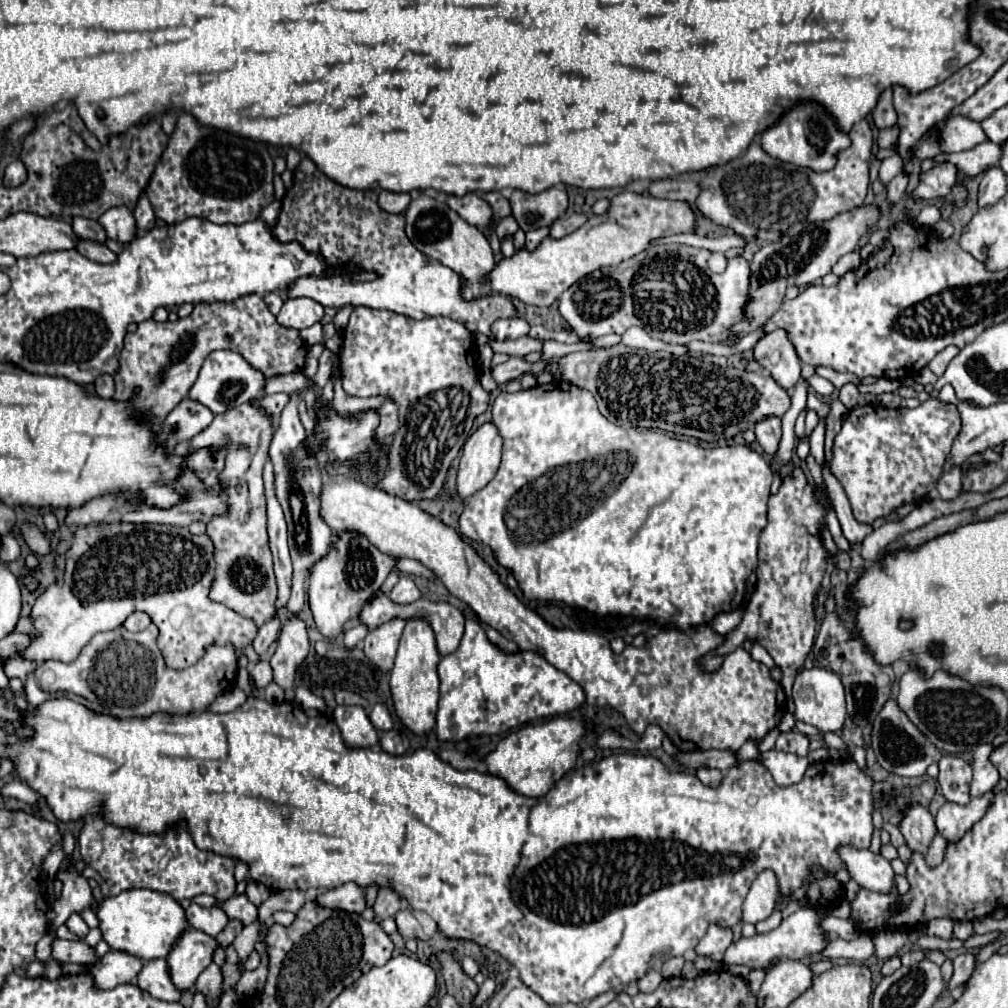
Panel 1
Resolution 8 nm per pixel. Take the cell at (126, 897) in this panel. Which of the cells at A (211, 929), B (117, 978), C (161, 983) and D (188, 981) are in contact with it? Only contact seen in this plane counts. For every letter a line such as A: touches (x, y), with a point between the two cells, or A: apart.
A: touches (184, 916)
B: touches (130, 954)
C: touches (154, 958)
D: touches (174, 941)

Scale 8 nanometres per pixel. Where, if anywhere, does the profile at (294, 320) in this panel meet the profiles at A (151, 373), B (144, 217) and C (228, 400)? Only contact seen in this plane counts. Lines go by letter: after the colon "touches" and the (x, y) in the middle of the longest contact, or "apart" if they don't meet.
A: touches (286, 326)
B: apart
C: apart

